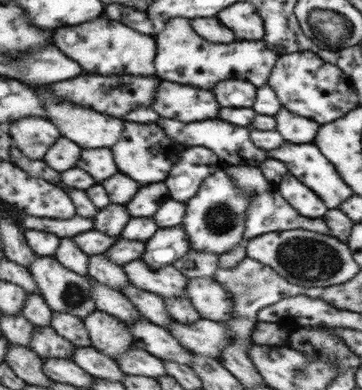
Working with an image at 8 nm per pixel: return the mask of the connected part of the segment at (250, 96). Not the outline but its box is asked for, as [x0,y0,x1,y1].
[213,80,258,108]

